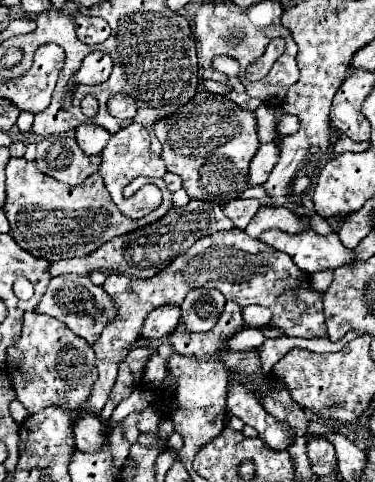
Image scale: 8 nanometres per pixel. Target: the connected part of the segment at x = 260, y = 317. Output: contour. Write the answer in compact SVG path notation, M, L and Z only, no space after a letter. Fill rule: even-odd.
M244 306L242 316L244 316L244 324L260 328L260 326L266 326L270 322L272 312L264 306Z

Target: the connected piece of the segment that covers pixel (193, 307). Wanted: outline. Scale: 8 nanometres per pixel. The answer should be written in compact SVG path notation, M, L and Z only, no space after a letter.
M192 290L180 304L180 322L188 332L208 332L218 322L226 298L218 290Z

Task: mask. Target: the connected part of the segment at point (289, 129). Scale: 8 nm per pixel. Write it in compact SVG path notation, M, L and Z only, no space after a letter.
M284 114L278 122L278 132L284 136L298 132L298 128L300 128L300 120L298 120L298 116L292 116L292 114Z

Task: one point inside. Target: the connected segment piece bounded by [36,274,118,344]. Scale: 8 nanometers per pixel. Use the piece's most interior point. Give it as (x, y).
(86, 308)

